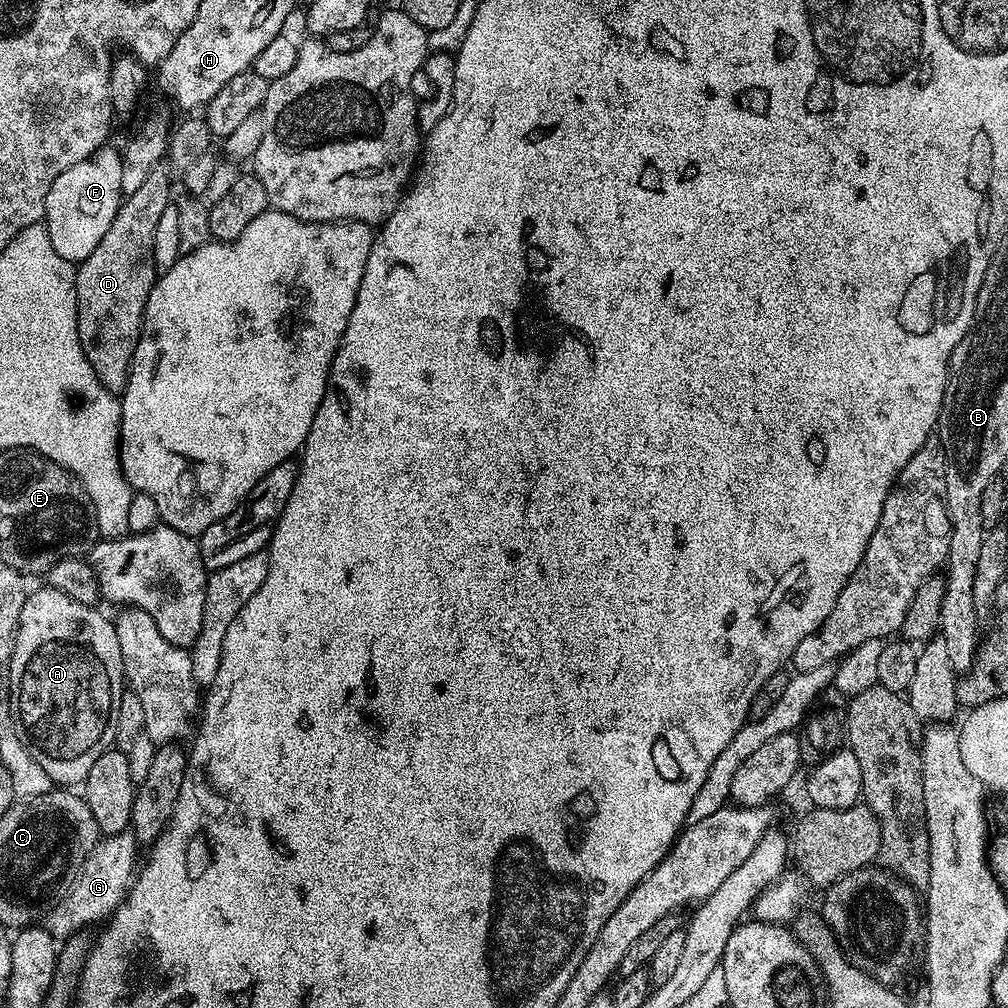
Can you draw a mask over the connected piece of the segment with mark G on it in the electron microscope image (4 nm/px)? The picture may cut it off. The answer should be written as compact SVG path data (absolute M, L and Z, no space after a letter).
M129 831L99 839L82 864L71 889L47 911L44 927L58 942L63 942L88 925L105 921L124 900L131 885L136 865L136 839Z

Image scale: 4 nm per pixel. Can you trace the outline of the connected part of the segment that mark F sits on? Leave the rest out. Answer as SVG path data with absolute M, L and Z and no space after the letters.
M111 146L98 149L90 158L70 166L70 170L62 170L62 174L54 178L50 194L46 194L42 221L45 230L49 232L54 254L62 254L62 258L74 266L90 258L94 246L98 246L106 230L110 230L114 214L118 214L122 199L121 188L122 158L120 152Z

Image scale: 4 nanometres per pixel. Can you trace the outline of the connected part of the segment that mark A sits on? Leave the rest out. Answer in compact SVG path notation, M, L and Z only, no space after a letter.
M41 586L37 592L29 591L24 598L20 627L16 629L12 655L6 664L8 667L8 708L12 711L10 723L14 726L19 740L22 741L22 746L26 746L30 758L34 758L34 762L38 762L38 766L42 766L42 770L46 770L46 774L50 774L53 782L60 786L79 785L86 778L86 774L90 774L90 766L94 766L95 760L102 758L102 754L113 747L116 742L118 706L122 702L122 694L126 690L124 663L122 662L122 650L118 650L115 623L111 619L107 620L102 613L95 612L96 610L95 607L74 602L74 598L47 586Z

